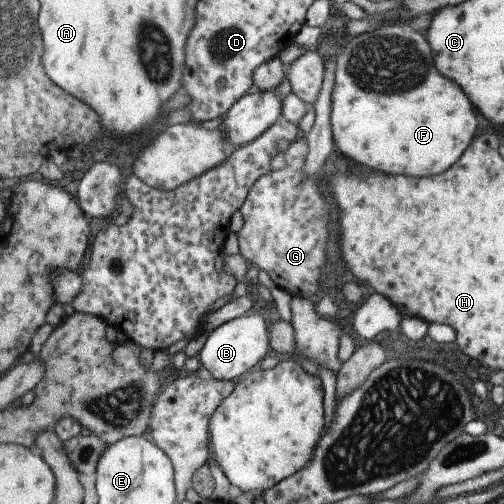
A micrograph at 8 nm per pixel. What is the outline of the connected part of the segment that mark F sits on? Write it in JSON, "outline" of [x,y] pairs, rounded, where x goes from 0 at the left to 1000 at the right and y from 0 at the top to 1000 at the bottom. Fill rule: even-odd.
{"outline":[[[810,46],[762,50],[692,79],[671,111],[657,192],[657,262],[683,313],[762,345],[861,349],[903,325],[933,292],[950,248],[950,222],[901,159],[865,139],[861,117],[849,119],[853,99],[847,75]]]}

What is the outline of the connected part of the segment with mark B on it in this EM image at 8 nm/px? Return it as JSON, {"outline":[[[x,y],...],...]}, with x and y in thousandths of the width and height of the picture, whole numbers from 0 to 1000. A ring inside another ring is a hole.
{"outline":[[[496,623],[450,639],[419,661],[389,696],[425,752],[476,754],[484,744],[492,744],[504,726],[518,722],[520,714],[532,708],[532,698],[542,698],[542,667],[532,631],[524,623]]]}

